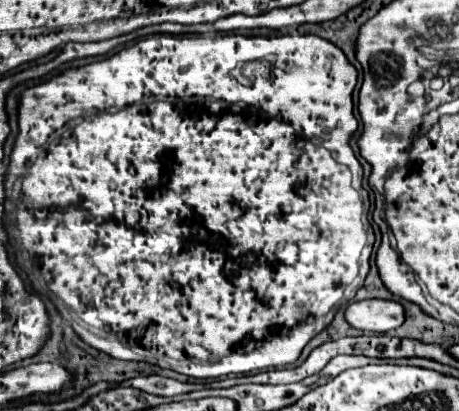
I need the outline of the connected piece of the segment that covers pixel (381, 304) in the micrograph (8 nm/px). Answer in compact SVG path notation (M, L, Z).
M362 300L348 304L344 318L352 328L384 334L404 322L404 308L392 300Z

